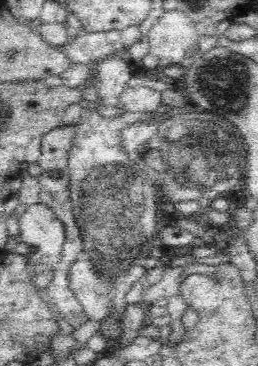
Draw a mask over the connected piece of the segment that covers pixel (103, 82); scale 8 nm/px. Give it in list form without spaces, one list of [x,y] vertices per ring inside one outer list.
[[[124,53],[108,56],[93,65],[91,78],[103,101],[97,108],[97,114],[107,118],[122,115],[118,111],[122,107],[119,98],[134,76],[131,65]]]

